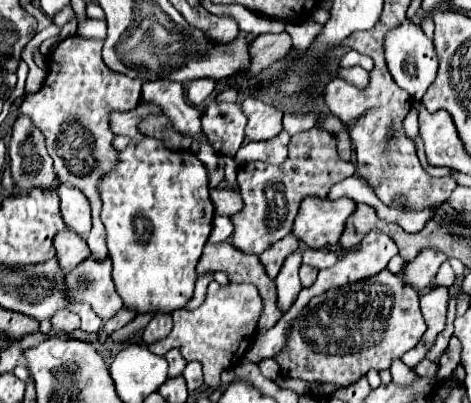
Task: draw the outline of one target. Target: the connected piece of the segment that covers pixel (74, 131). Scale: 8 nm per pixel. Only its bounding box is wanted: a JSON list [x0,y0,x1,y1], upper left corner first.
[18,36,142,262]

